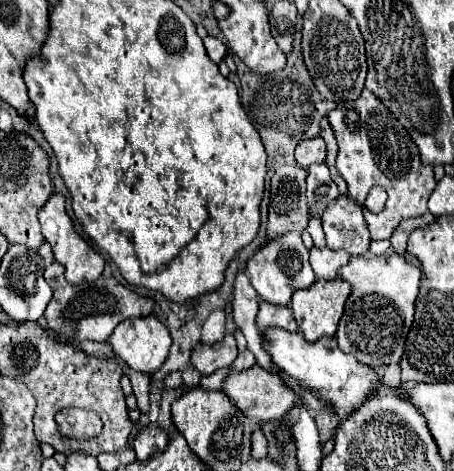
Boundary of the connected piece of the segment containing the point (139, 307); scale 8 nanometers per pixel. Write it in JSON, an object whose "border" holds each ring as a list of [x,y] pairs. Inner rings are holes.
{"border":[[[51,263],[45,269],[45,281],[53,289],[53,299],[47,305],[45,311],[45,323],[47,329],[55,331],[63,339],[71,341],[107,341],[113,329],[125,321],[125,319],[135,319],[135,317],[145,317],[153,309],[153,299],[141,297],[129,287],[117,283],[115,279],[109,279],[109,291],[99,289],[97,285],[71,285],[63,277],[63,265]]]}

